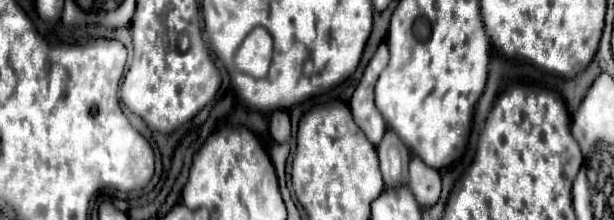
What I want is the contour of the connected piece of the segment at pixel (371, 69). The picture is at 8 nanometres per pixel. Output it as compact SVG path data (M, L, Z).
M381 43L377 47L373 59L365 67L363 77L361 77L359 85L355 87L355 93L349 101L355 123L359 125L359 129L365 133L365 137L373 145L379 145L379 139L383 139L383 135L387 131L385 119L379 113L379 109L375 107L375 99L373 99L375 83L377 83L381 71L387 67L387 61L389 61L389 49L387 49L387 43Z

